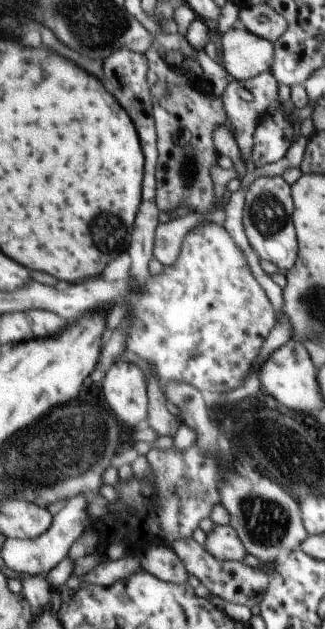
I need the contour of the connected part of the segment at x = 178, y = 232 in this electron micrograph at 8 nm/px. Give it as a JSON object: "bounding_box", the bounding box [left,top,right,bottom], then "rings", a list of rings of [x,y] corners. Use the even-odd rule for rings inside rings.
{"bounding_box":[153,211,203,266],"rings":[[[189,211],[180,218],[161,224],[157,228],[155,249],[153,249],[155,257],[153,258],[162,261],[165,266],[174,266],[179,259],[185,237],[202,223],[201,217],[203,217],[201,212]]]}

